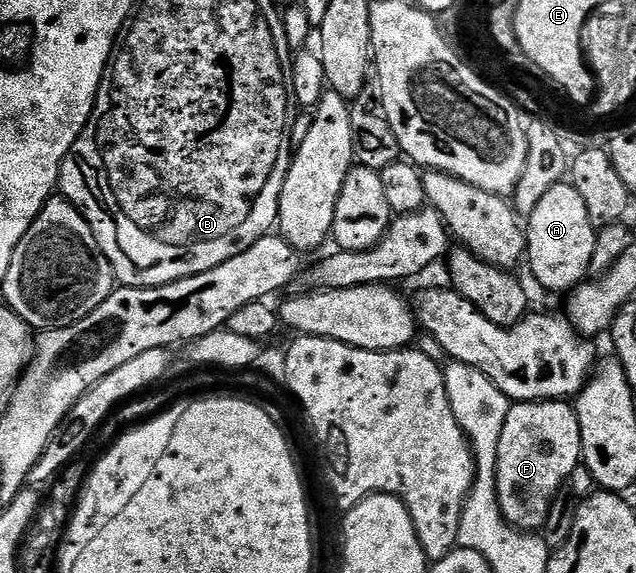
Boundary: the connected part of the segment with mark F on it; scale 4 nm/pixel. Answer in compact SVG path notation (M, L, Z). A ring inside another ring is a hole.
M568 401L519 402L510 405L503 436L499 436L497 491L499 508L512 526L540 531L554 498L566 489L575 468L582 465L581 433L576 409Z

